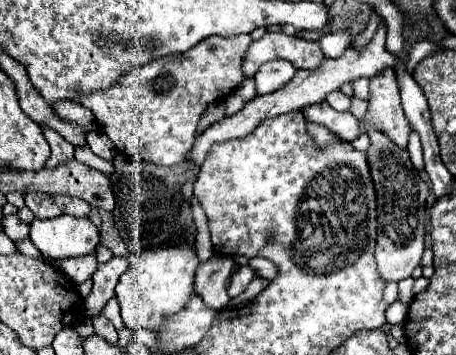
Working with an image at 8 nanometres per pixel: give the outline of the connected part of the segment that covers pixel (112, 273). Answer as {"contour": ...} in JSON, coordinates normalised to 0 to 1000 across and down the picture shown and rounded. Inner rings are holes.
{"contour":[[[248,724],[230,746],[217,746],[217,758],[204,775],[204,820],[191,842],[182,842],[182,882],[186,893],[204,899],[221,882],[230,854],[252,837],[252,803],[257,786],[274,769],[274,752],[283,752],[279,724]]]}

